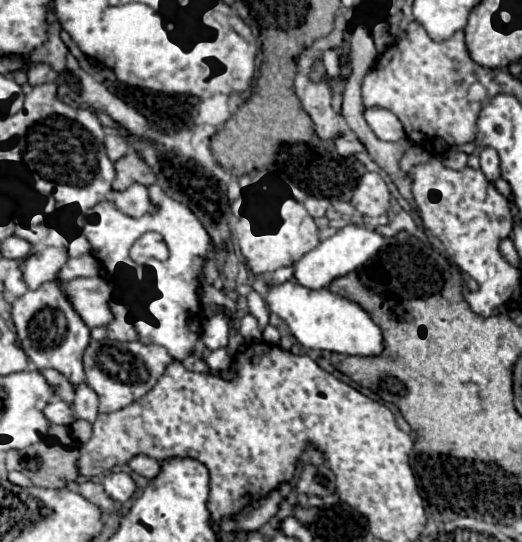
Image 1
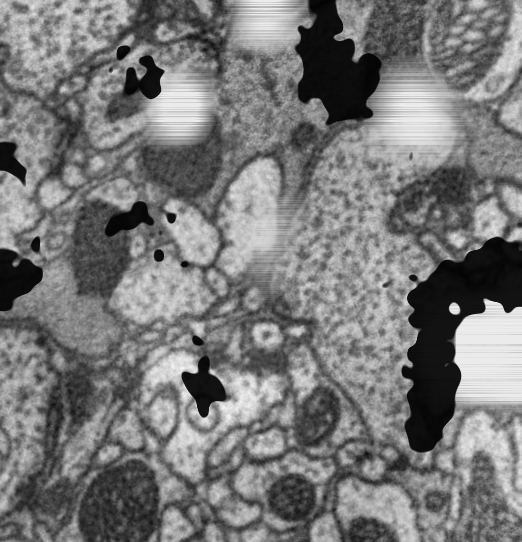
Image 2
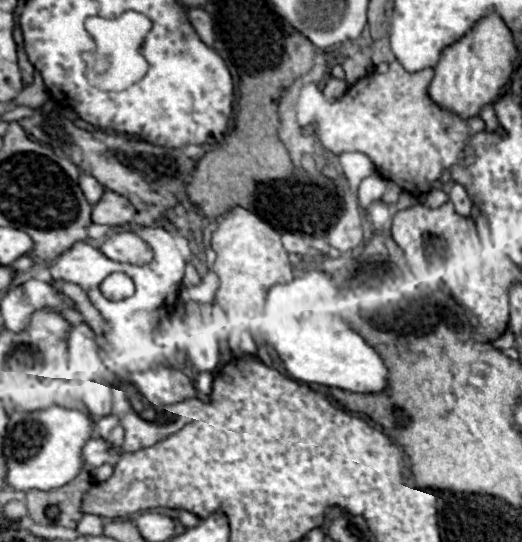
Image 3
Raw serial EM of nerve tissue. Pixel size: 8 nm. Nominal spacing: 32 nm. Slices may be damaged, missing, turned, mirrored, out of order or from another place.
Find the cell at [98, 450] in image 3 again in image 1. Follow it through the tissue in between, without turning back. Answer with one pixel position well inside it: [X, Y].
[59, 413]

